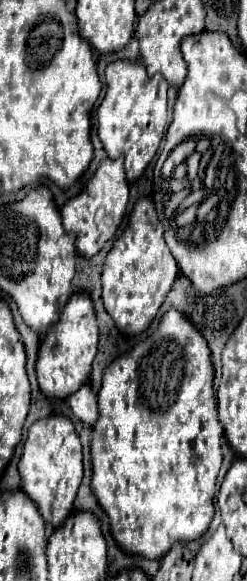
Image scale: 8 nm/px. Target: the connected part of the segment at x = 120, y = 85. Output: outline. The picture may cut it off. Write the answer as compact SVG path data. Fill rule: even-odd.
M127 59L109 63L105 79L105 97L97 109L99 139L109 157L123 155L127 181L135 181L155 157L167 131L167 81L161 75L153 75L151 79L143 63Z

